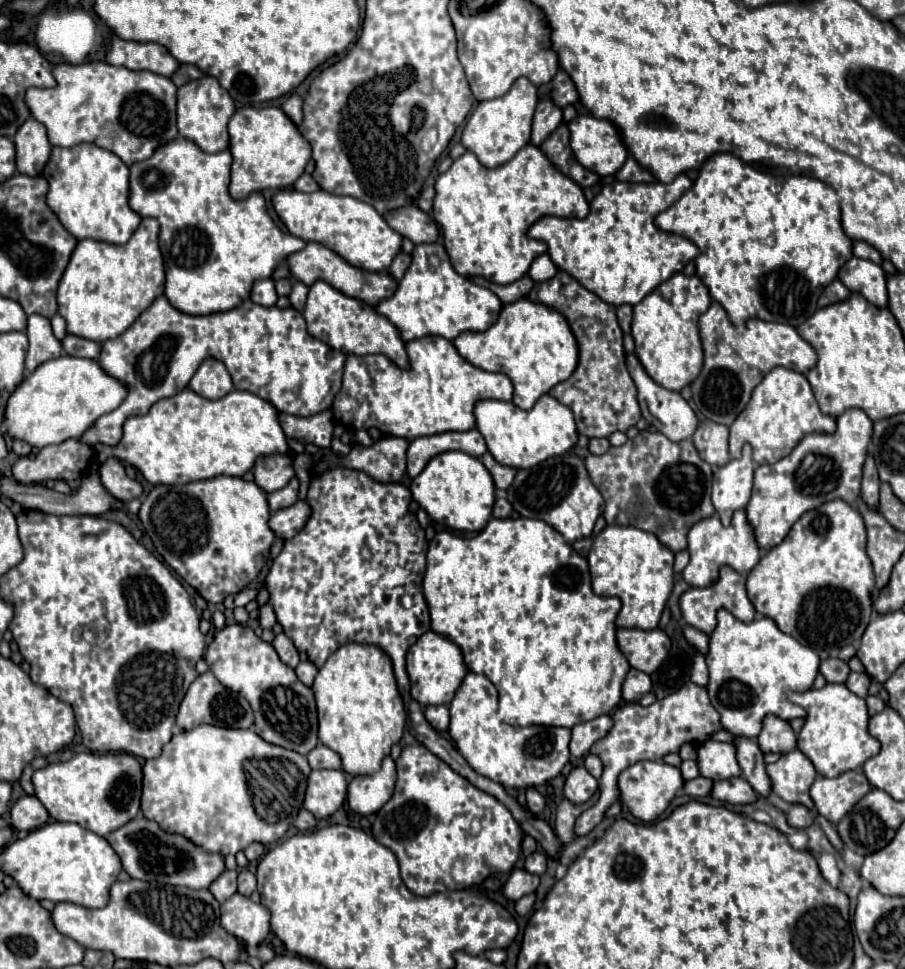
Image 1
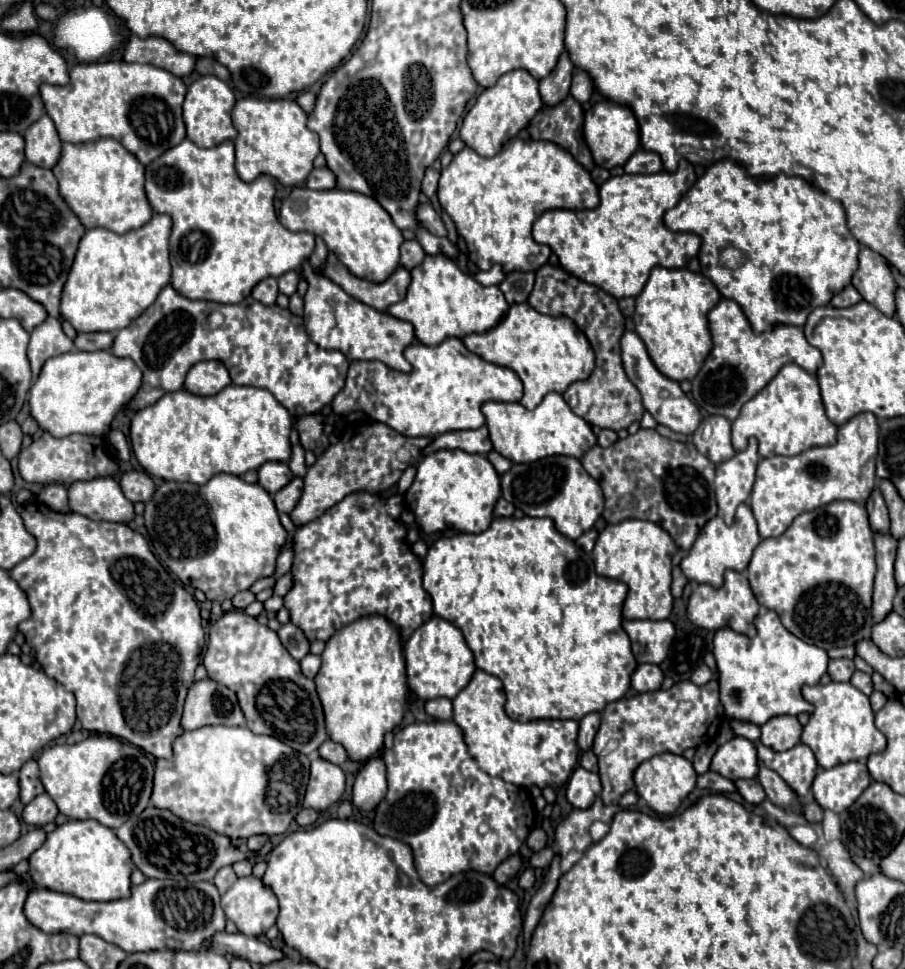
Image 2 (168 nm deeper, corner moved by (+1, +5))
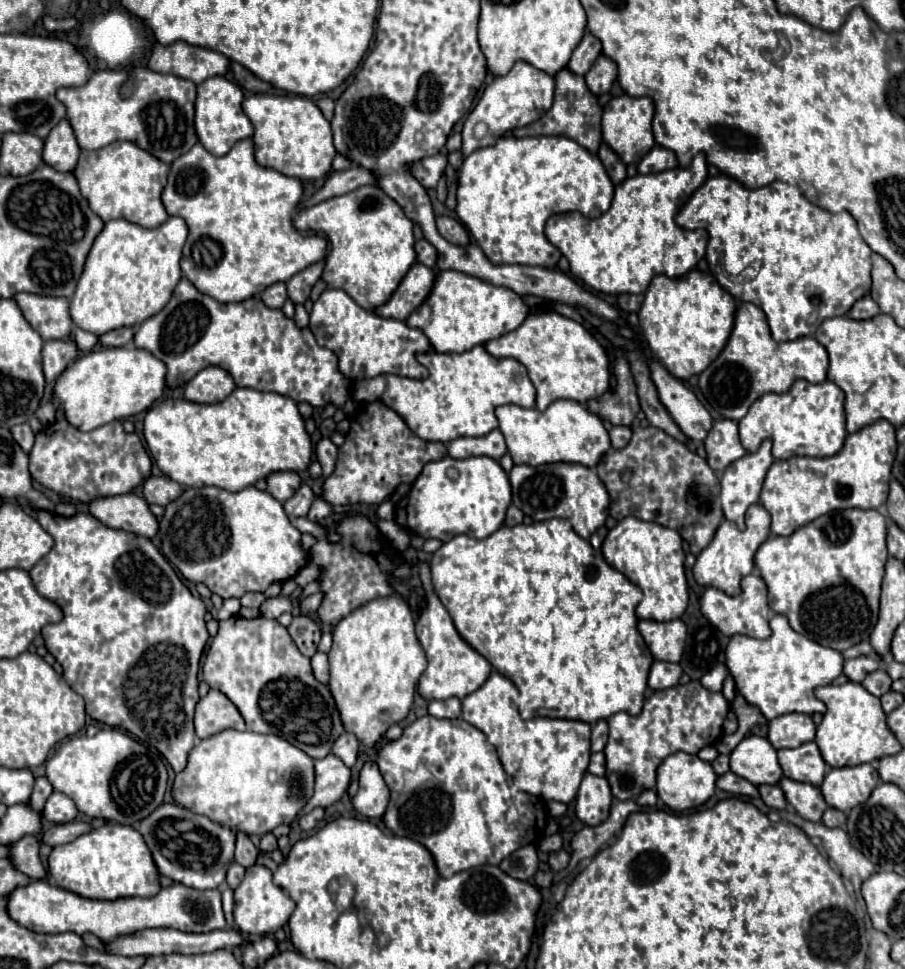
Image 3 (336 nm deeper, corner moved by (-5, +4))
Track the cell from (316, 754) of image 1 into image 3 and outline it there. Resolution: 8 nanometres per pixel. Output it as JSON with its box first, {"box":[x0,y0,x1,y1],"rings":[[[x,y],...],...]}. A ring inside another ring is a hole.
{"box":[332,733,360,767],"rings":[[[342,733],[342,735],[336,739],[332,753],[338,755],[348,767],[352,767],[352,765],[356,763],[356,757],[358,757],[358,745],[360,745],[360,743],[358,743],[356,735],[352,735],[352,733]]]}

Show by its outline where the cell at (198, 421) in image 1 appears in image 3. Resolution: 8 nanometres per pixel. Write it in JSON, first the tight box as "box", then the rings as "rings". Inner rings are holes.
{"box":[144,389,312,491],"rings":[[[234,389],[230,397],[226,397],[224,401],[220,403],[212,403],[212,405],[200,405],[200,403],[192,403],[192,401],[186,401],[186,399],[166,399],[158,405],[154,405],[148,413],[146,413],[146,419],[144,419],[144,437],[146,437],[146,443],[148,443],[148,449],[150,449],[150,455],[152,459],[158,463],[158,467],[162,469],[162,473],[166,473],[170,479],[178,481],[182,487],[206,487],[206,485],[216,485],[220,489],[226,489],[226,491],[242,491],[244,487],[250,487],[254,485],[258,479],[266,479],[270,473],[276,473],[276,471],[304,471],[310,463],[312,463],[312,441],[310,441],[310,435],[306,433],[306,427],[304,427],[304,419],[296,407],[296,401],[292,401],[290,397],[284,397],[284,395],[278,395],[278,393],[262,393],[262,391],[256,391],[256,389]]]}

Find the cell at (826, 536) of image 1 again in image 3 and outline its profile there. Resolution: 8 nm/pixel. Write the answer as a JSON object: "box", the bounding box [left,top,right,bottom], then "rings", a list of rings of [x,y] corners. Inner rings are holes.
{"box":[756,509,888,651],"rings":[[[844,509],[844,511],[832,511],[832,513],[826,513],[818,519],[814,519],[812,523],[808,523],[806,527],[800,527],[798,531],[794,531],[792,535],[788,537],[768,537],[756,551],[756,567],[760,569],[760,575],[762,579],[766,581],[768,585],[768,605],[774,613],[780,613],[780,615],[786,615],[788,621],[790,621],[790,627],[794,631],[798,631],[800,635],[824,645],[824,647],[830,647],[830,649],[836,649],[836,651],[846,651],[850,649],[852,645],[860,643],[862,637],[866,639],[870,635],[870,631],[874,629],[876,621],[878,621],[878,599],[880,599],[880,585],[882,585],[882,577],[884,577],[884,565],[888,561],[888,551],[886,551],[886,533],[888,533],[888,519],[878,513],[876,509]]]}

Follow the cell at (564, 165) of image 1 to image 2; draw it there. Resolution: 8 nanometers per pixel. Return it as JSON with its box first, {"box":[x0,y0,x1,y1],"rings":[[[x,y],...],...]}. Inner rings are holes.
{"box":[528,96,594,170],"rings":[[[568,96],[554,108],[542,108],[530,122],[528,130],[534,140],[548,140],[558,144],[560,148],[570,152],[578,164],[582,164],[586,170],[592,170],[594,168],[592,154],[584,146],[580,136],[582,120],[584,112],[580,102]]]}

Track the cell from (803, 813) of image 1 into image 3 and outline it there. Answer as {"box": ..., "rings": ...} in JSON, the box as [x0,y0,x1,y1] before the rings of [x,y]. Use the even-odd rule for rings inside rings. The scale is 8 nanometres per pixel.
{"box":[822,807,846,827],"rings":[[[828,807],[828,809],[826,809],[826,813],[824,813],[822,823],[824,823],[826,827],[840,827],[840,825],[844,825],[844,823],[846,823],[846,813],[842,813],[842,811],[838,811],[838,809]]]}

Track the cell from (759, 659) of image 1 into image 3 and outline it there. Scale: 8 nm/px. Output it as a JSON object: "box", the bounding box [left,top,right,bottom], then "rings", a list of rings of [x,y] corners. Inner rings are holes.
{"box":[726,615,844,721],"rings":[[[774,615],[770,621],[772,635],[768,639],[752,639],[746,635],[734,635],[726,647],[726,665],[736,681],[738,693],[756,705],[762,715],[772,721],[786,713],[826,713],[826,705],[816,699],[814,689],[830,685],[844,669],[844,657],[840,651],[822,647],[812,639],[796,633],[784,615]]]}

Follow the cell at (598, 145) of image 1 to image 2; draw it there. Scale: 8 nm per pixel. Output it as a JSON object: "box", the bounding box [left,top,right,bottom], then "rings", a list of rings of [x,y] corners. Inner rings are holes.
{"box":[584,100,640,170],"rings":[[[608,100],[592,106],[584,116],[584,140],[592,152],[596,166],[602,166],[608,170],[614,166],[624,166],[624,162],[628,162],[628,158],[640,146],[638,124],[632,110],[628,106],[620,106]]]}

